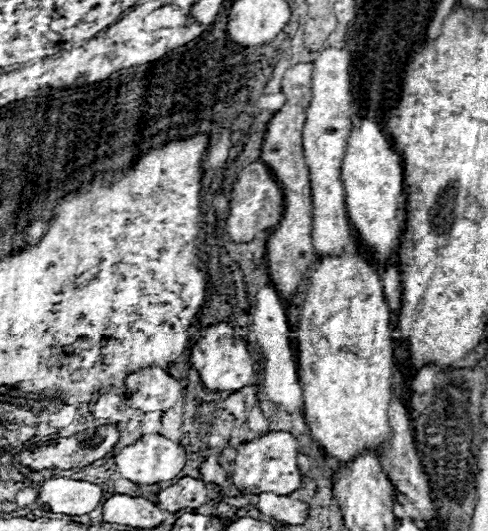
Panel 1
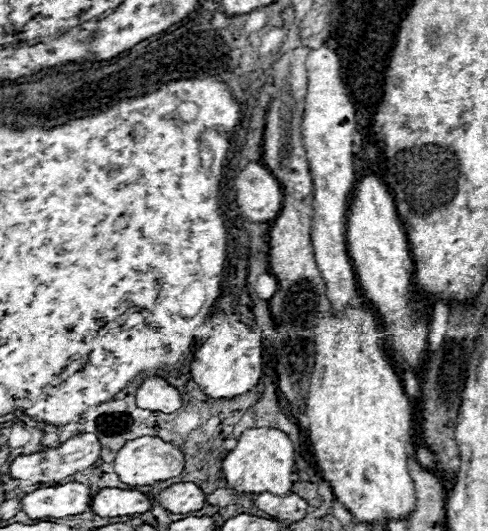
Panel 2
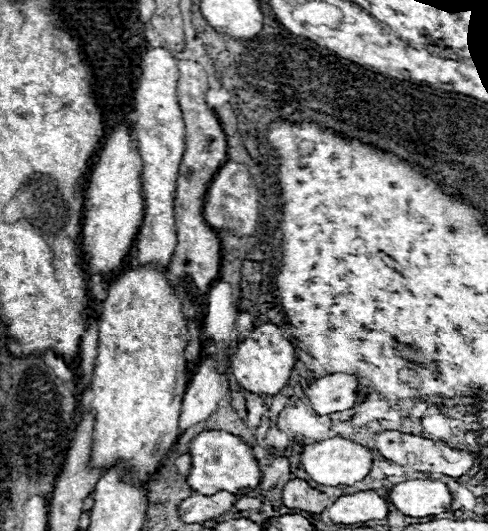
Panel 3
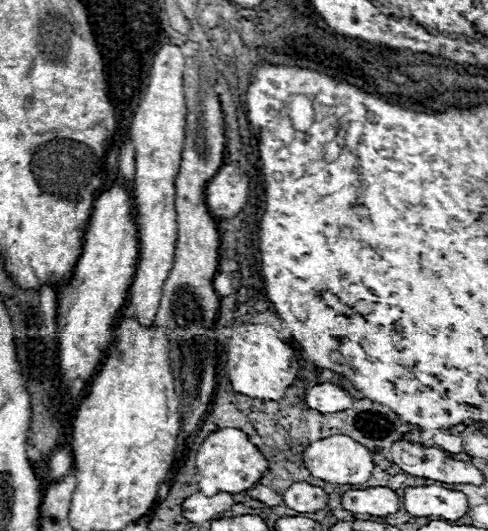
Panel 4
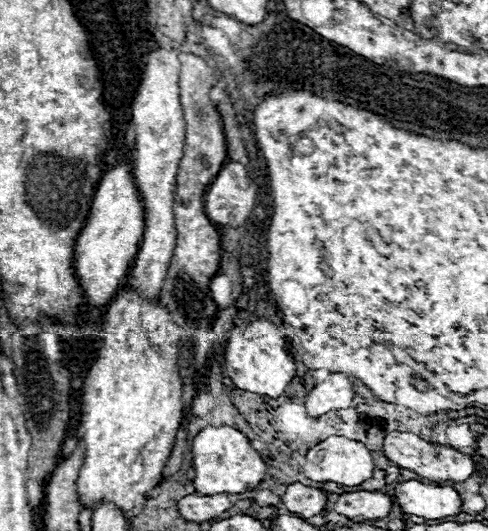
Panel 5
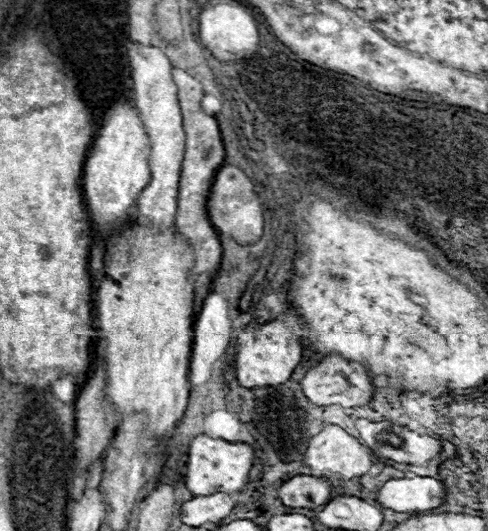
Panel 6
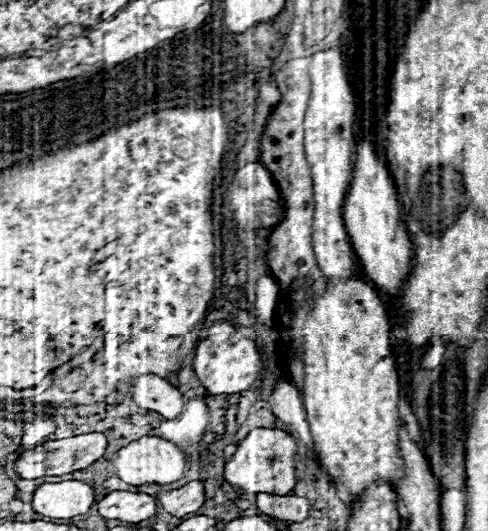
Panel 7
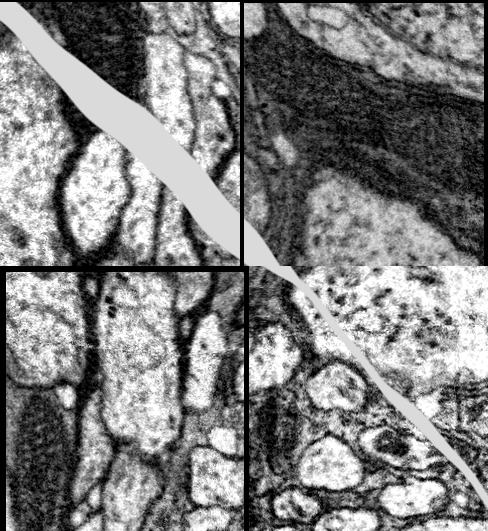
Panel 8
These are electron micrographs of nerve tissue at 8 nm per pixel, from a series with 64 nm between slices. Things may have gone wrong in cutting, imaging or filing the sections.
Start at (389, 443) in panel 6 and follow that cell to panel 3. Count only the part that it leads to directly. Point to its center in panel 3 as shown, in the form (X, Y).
(417, 454)

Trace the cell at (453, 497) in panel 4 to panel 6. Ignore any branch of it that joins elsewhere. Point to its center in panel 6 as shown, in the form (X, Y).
(423, 493)

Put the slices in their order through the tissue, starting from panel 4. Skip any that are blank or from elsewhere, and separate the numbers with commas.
4, 2, 5, 7, 3, 1, 8, 6

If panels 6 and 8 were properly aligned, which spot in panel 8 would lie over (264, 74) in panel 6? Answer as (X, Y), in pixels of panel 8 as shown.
(273, 63)

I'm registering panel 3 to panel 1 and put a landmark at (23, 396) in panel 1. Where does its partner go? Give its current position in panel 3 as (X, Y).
(464, 396)

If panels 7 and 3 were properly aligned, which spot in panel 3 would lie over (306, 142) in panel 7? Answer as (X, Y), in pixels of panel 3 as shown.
(181, 142)

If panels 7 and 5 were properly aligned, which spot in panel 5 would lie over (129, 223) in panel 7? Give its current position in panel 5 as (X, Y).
(358, 223)

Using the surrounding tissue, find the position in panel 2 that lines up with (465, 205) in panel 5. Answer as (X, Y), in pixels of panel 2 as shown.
(22, 205)

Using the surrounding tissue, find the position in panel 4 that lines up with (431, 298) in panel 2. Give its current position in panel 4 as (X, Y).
(56, 298)

